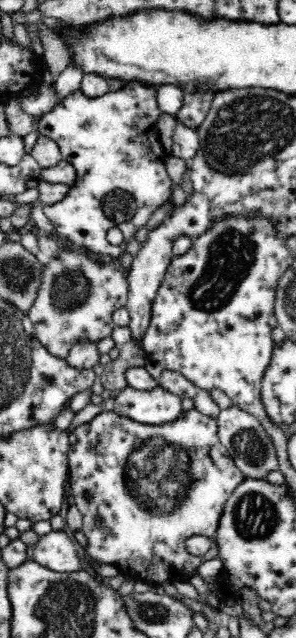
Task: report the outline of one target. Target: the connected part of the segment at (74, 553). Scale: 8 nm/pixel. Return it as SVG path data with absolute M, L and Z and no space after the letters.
M52 530L39 536L33 545L33 561L53 572L77 572L82 570L76 544L64 531Z

